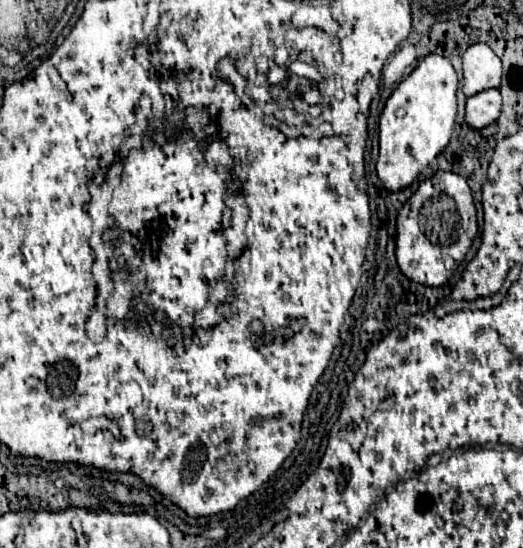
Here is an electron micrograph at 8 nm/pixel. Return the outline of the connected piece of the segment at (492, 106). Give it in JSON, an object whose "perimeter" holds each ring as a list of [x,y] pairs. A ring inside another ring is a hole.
{"perimeter":[[[486,89],[482,93],[476,93],[466,101],[466,123],[474,129],[482,129],[498,119],[500,109],[502,99],[498,89]]]}

